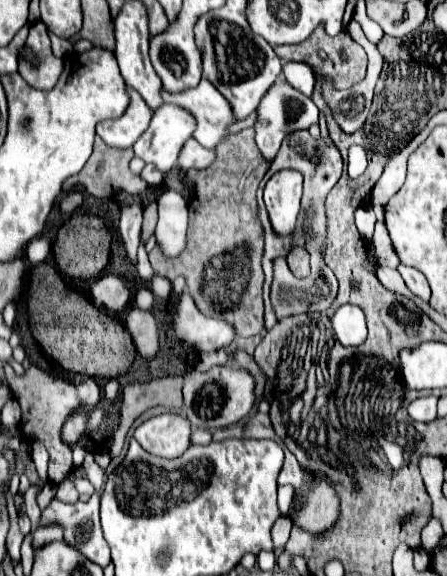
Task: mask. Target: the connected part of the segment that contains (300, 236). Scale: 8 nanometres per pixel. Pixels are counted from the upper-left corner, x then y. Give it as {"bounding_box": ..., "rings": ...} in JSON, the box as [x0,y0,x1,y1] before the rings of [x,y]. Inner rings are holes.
{"bounding_box":[256,130,342,330],"rings":[[[298,130],[298,132],[292,132],[292,134],[288,134],[284,138],[284,142],[282,142],[282,146],[278,150],[278,156],[274,158],[274,164],[270,166],[270,170],[266,172],[263,180],[259,184],[256,196],[258,202],[258,217],[262,220],[262,226],[264,226],[264,242],[266,242],[264,258],[262,258],[264,260],[262,262],[262,268],[264,268],[264,274],[266,274],[266,280],[264,280],[264,306],[266,306],[266,328],[268,330],[278,322],[278,318],[276,318],[276,314],[272,310],[272,304],[270,304],[270,286],[272,286],[272,280],[274,280],[274,260],[288,256],[288,252],[292,248],[300,246],[300,248],[306,248],[308,250],[308,254],[310,254],[310,266],[322,266],[322,260],[324,260],[322,250],[324,250],[326,230],[328,230],[328,218],[326,218],[324,200],[326,200],[326,194],[334,188],[334,184],[338,182],[340,176],[342,176],[342,156],[340,156],[338,148],[334,146],[334,142],[330,138],[318,138],[318,140],[314,140],[308,134],[308,130]],[[286,168],[298,170],[304,176],[304,196],[302,196],[302,210],[300,210],[298,224],[296,224],[294,232],[290,236],[280,236],[270,226],[270,220],[268,220],[266,206],[263,201],[263,190],[274,172],[286,170]]]}

